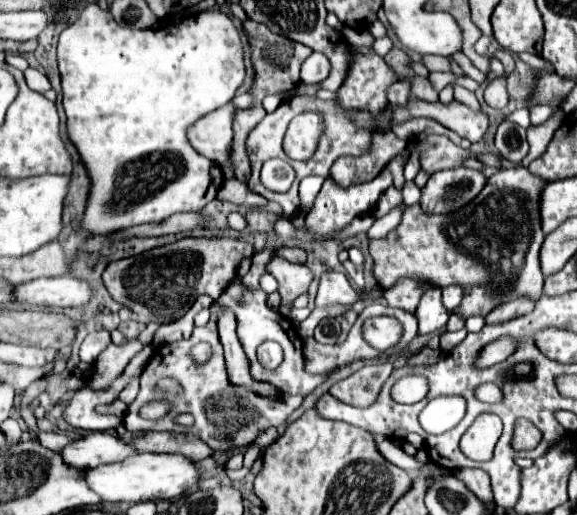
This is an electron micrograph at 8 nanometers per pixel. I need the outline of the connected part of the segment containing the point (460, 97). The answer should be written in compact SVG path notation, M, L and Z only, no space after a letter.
M454 84L453 88L454 88L454 99L464 103L474 111L477 112L481 111L481 106L479 105L479 101L477 100L473 92L457 84Z

